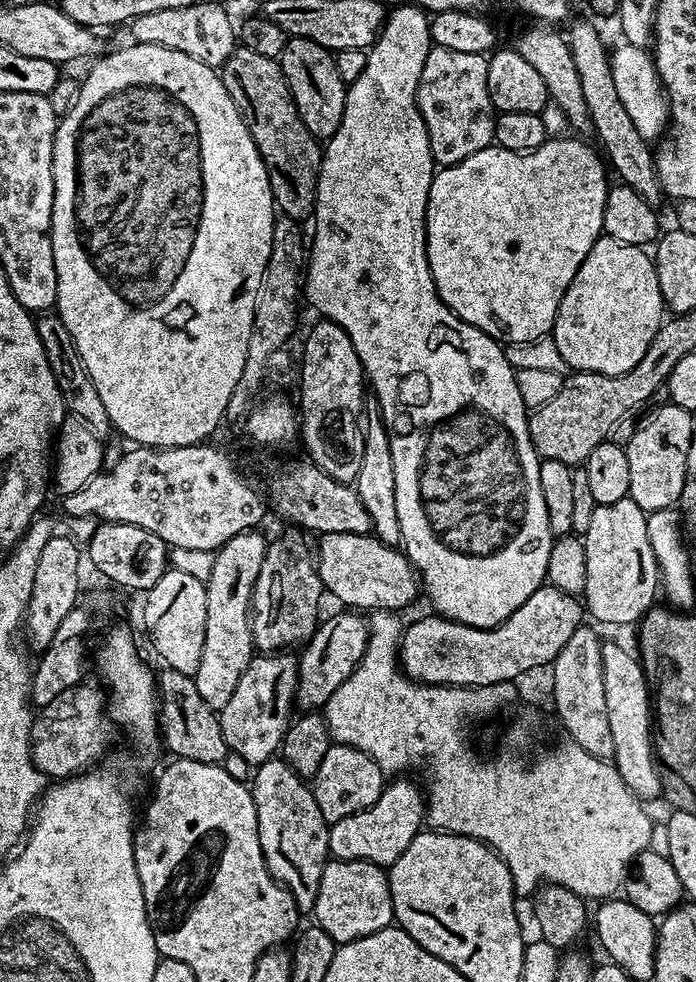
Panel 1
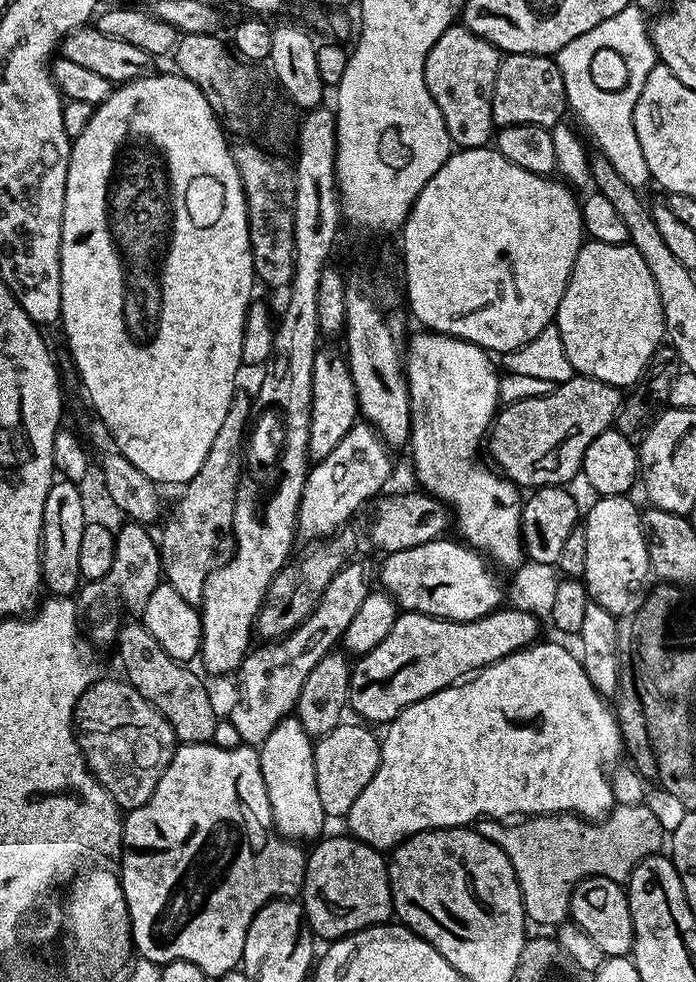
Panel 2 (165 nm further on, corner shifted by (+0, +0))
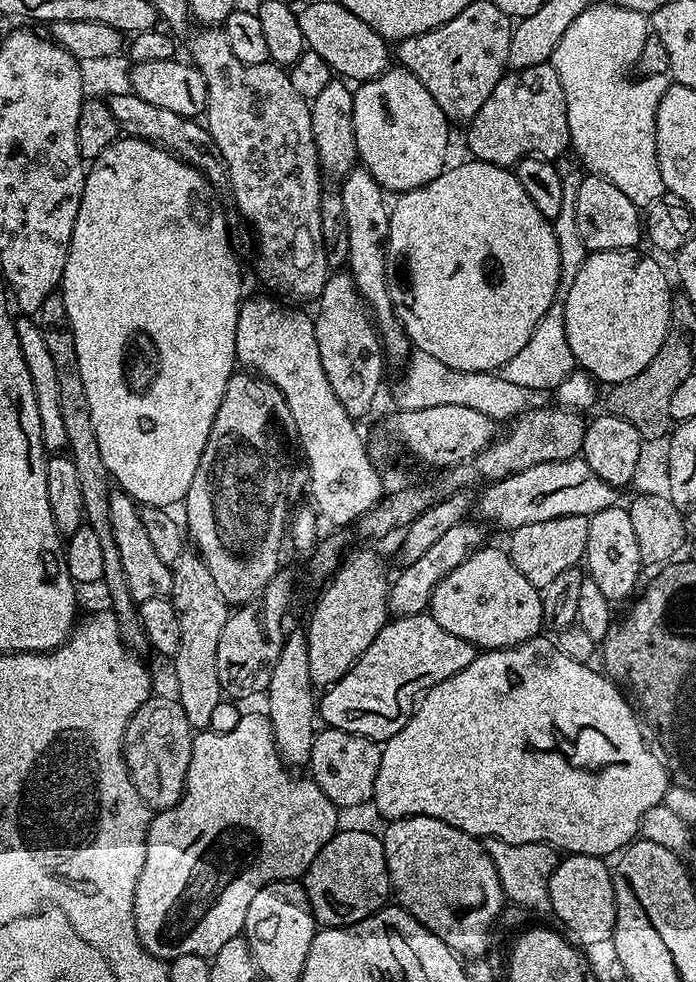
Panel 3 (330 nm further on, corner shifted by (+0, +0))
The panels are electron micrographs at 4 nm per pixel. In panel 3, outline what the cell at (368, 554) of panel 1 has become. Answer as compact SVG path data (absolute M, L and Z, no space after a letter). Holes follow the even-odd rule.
M485 546L470 558L466 558L466 562L454 566L454 570L450 570L442 578L442 582L438 582L438 586L432 589L430 614L436 619L438 626L442 626L442 630L450 630L450 634L475 644L477 649L512 648L516 644L537 639L541 635L544 615L540 594L541 589L534 587L524 577L522 570L514 566L514 562L503 547Z

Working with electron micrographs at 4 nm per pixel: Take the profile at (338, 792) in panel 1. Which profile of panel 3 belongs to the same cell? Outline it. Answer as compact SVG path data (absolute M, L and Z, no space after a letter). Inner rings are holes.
M321 727L312 737L312 749L307 763L307 767L312 768L310 778L320 787L322 794L326 794L326 798L330 798L330 802L334 802L337 809L369 803L374 794L374 778L378 778L380 750L381 745L377 741L365 736L350 734L346 730L337 728Z

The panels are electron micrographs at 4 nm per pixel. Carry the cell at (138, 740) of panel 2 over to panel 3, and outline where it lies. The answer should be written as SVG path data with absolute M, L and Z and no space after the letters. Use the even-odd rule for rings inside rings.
M171 695L149 696L130 718L124 735L124 765L132 775L140 800L149 810L174 808L184 793L194 730L180 701Z

